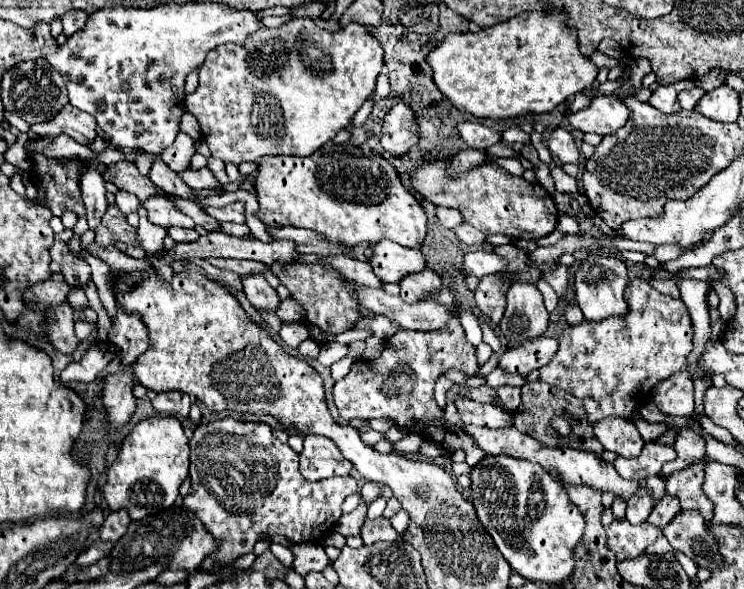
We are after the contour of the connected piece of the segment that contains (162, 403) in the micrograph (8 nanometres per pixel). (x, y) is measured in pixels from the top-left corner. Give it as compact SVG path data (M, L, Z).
M169 391L169 393L157 393L153 399L151 399L153 407L161 413L171 413L175 415L177 419L185 419L189 415L189 405L191 405L191 399L189 395L185 393L179 393L179 391Z

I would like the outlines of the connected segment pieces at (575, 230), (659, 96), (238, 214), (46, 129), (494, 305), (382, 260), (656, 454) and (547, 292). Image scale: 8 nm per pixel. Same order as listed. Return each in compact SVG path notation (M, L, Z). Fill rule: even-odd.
M560 216L558 218L556 229L575 235L580 233L578 223L573 218L568 216Z
M679 81L679 83L667 85L667 87L657 87L657 91L653 91L653 95L649 99L649 105L663 113L673 113L679 109L679 105L677 105L679 91L691 89L691 87L693 87L693 81Z
M235 201L235 203L229 203L225 207L205 207L203 209L207 215L215 217L217 221L225 223L225 221L233 221L233 223L245 223L245 215L243 215L243 203L241 201Z
M67 105L59 111L59 115L47 123L39 123L39 125L31 125L31 131L37 135L45 135L45 137L57 137L57 135L69 135L71 139L75 139L81 145L89 145L97 131L97 121L95 117Z
M487 275L481 279L477 291L475 291L475 301L481 311L489 321L495 325L501 321L503 311L505 311L505 295L507 295L509 285L501 281L501 275Z
M379 241L373 245L373 251L375 257L371 259L371 265L387 283L399 283L405 275L419 273L419 269L427 265L419 249L407 249L393 241Z
M645 443L643 451L639 457L635 459L623 459L617 457L615 459L615 469L623 479L647 479L651 475L659 475L661 467L667 461L673 461L677 457L675 449L669 445L661 445L661 443Z
M539 281L537 287L539 287L541 293L543 293L543 299L545 299L545 307L547 307L547 311L553 313L555 307L557 307L557 293L555 293L545 281Z

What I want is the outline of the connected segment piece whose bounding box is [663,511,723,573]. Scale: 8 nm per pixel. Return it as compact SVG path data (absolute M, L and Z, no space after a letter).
M695 511L679 513L679 517L675 517L667 529L663 529L663 535L675 551L691 557L697 567L707 567L711 573L715 573L715 569L719 569L723 563L717 541L705 529L703 517Z

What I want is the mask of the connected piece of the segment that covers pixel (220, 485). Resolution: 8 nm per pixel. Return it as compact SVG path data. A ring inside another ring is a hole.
M225 417L225 419L215 421L215 423L201 423L201 425L195 427L195 433L193 433L191 441L189 441L189 447L191 447L191 469L189 469L189 477L191 477L193 487L191 487L191 493L183 499L183 503L185 503L187 509L191 509L191 511L197 513L197 517L205 523L207 531L215 537L217 545L219 545L219 551L203 561L203 565L201 565L203 569L211 569L213 563L233 563L237 557L241 557L241 555L245 555L245 553L251 553L251 551L253 551L253 545L259 541L259 537L261 537L263 533L267 533L267 535L283 535L283 537L287 537L289 541L297 541L297 543L323 539L323 535L325 535L327 531L333 531L333 529L335 529L335 525L337 525L337 521L339 521L339 517L341 517L341 505L343 505L345 497L351 495L351 493L357 493L357 489L359 489L355 477L351 477L351 475L333 477L333 479L319 481L319 483L309 483L309 481L305 481L305 479L301 477L301 473L299 473L299 459L297 459L297 453L295 453L289 445L281 443L281 441L271 433L271 427L265 425L265 423L235 421L233 417Z

